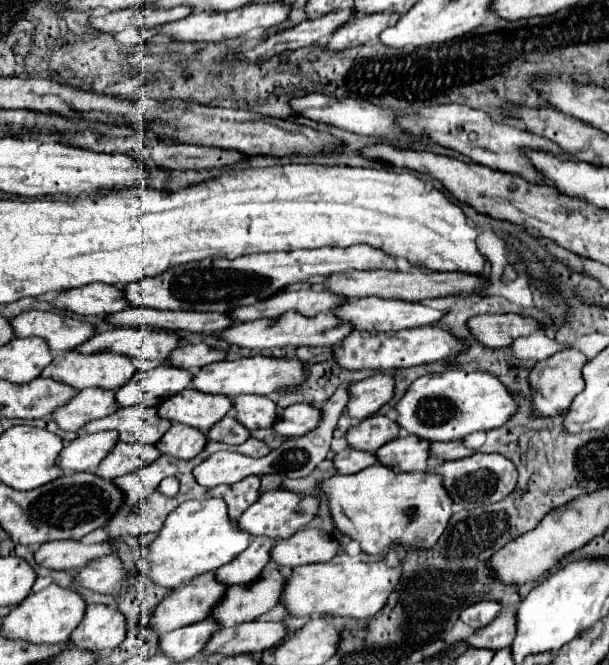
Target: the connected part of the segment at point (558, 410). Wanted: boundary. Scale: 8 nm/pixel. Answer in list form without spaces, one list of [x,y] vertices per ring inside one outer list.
[[[567,347],[563,351],[557,351],[549,359],[535,363],[533,371],[529,373],[529,387],[533,391],[533,399],[531,399],[533,417],[553,417],[567,411],[573,397],[583,389],[583,381],[581,381],[583,365],[585,365],[585,355],[575,347]]]

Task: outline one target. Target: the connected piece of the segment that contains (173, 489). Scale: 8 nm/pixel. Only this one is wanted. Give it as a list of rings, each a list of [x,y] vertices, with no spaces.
[[[175,477],[161,481],[161,485],[159,485],[159,493],[167,495],[167,497],[175,497],[175,495],[179,493],[179,481],[177,481]]]

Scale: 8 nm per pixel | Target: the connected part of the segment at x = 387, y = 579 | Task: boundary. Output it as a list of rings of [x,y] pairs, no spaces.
[[[395,551],[387,555],[367,555],[349,557],[345,553],[335,555],[327,563],[301,565],[293,569],[281,593],[281,603],[291,617],[305,615],[333,615],[349,619],[365,619],[375,615],[387,603],[387,597],[401,579],[401,559]]]

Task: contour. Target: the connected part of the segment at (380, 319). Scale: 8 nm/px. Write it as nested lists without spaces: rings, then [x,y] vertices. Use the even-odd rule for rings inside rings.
[[[361,297],[361,299],[347,299],[343,301],[335,311],[339,319],[347,321],[357,331],[401,331],[411,327],[423,327],[423,325],[435,325],[445,311],[437,311],[431,307],[423,307],[421,303],[409,303],[401,299],[383,299],[383,297]]]

